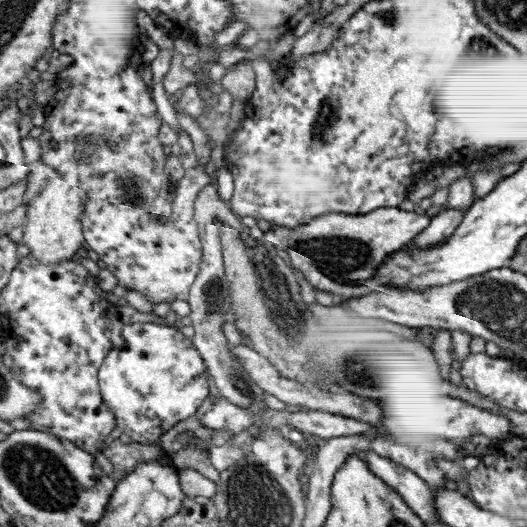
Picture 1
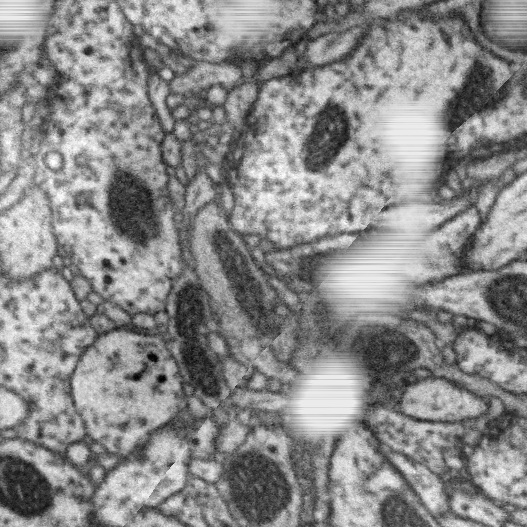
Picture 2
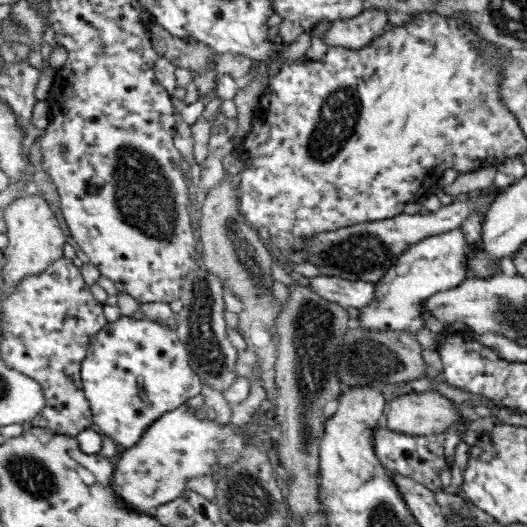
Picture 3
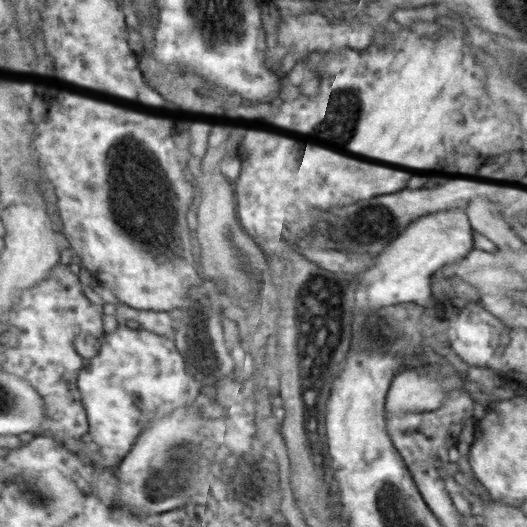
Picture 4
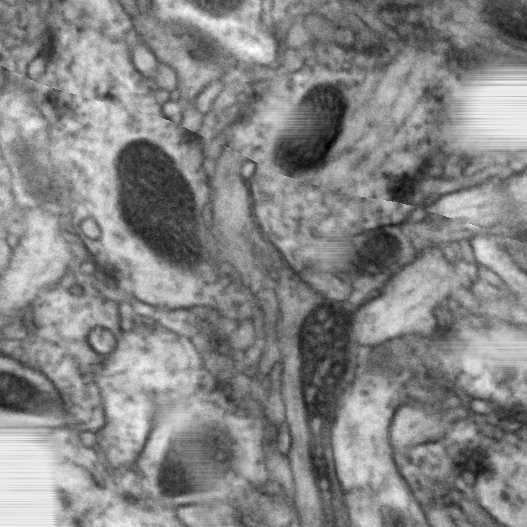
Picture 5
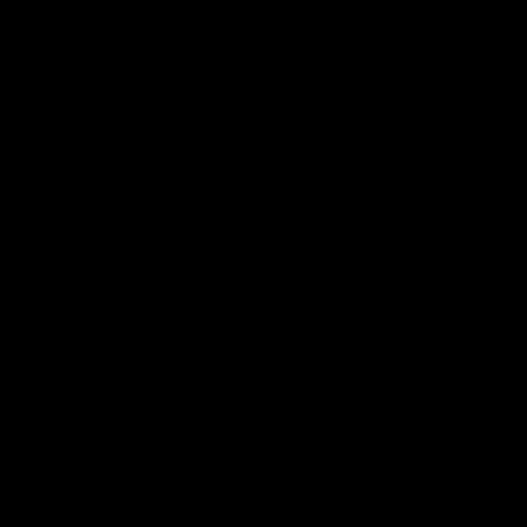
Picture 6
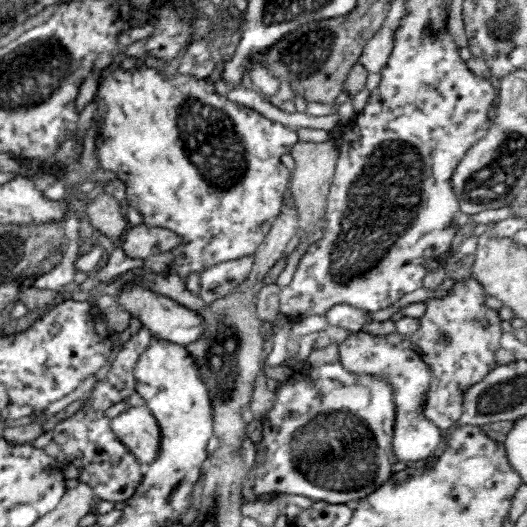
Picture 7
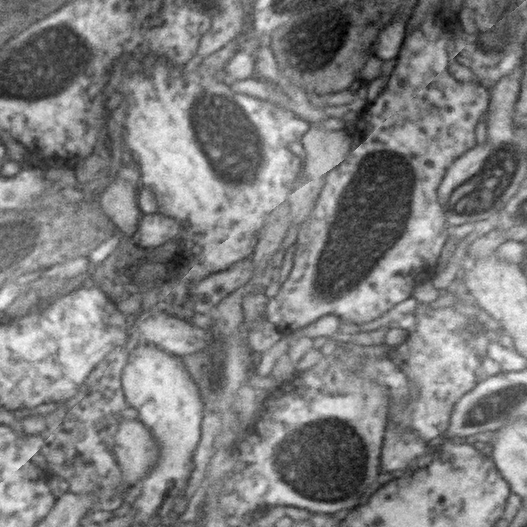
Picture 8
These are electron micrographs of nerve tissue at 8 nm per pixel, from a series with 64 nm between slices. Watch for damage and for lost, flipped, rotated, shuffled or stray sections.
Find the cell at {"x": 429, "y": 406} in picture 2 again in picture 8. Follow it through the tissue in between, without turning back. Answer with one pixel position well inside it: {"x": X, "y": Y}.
{"x": 135, "y": 452}

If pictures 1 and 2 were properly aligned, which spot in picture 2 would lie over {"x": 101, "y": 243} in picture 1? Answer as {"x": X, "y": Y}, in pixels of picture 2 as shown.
{"x": 77, "y": 250}

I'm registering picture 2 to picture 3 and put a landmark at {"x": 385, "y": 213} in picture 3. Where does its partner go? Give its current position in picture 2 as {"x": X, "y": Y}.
{"x": 396, "y": 201}

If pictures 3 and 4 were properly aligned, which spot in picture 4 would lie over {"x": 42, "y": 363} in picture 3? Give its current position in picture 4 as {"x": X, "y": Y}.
{"x": 39, "y": 372}

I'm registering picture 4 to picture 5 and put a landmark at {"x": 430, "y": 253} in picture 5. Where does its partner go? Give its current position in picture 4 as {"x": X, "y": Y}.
{"x": 425, "y": 222}

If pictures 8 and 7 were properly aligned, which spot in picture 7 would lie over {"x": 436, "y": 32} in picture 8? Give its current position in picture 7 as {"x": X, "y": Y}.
{"x": 425, "y": 43}

